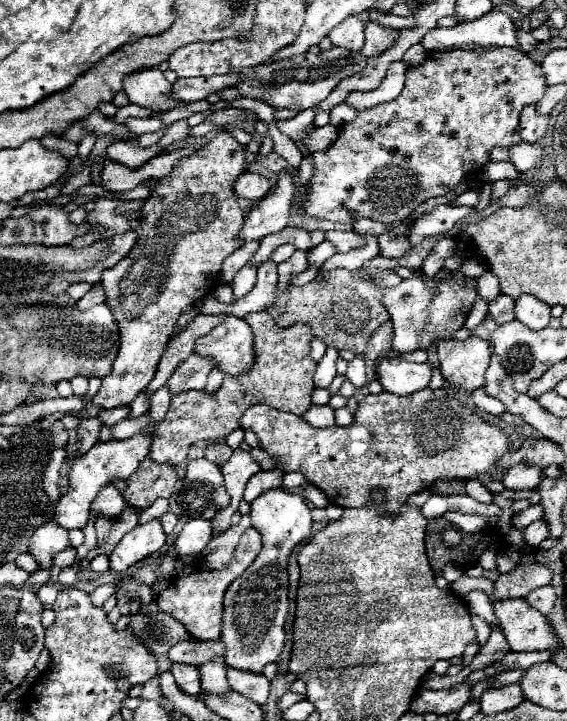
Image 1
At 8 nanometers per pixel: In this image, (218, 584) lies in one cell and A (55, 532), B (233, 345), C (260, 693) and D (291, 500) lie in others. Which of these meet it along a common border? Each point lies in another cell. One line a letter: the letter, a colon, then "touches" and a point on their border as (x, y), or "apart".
A: apart
B: apart
C: apart
D: touches (238, 577)

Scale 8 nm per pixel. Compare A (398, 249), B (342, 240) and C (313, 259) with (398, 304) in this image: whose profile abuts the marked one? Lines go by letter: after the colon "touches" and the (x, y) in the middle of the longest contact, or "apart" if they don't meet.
A: apart
B: apart
C: apart

